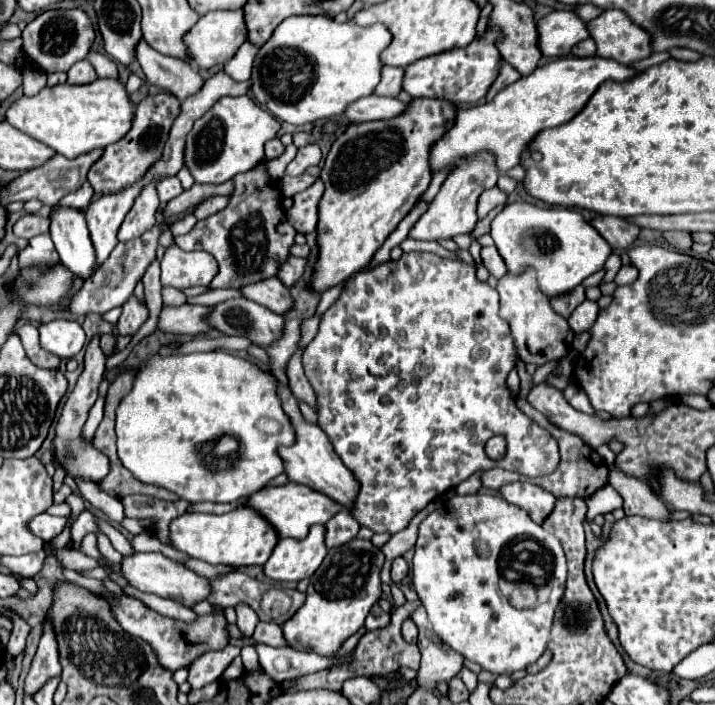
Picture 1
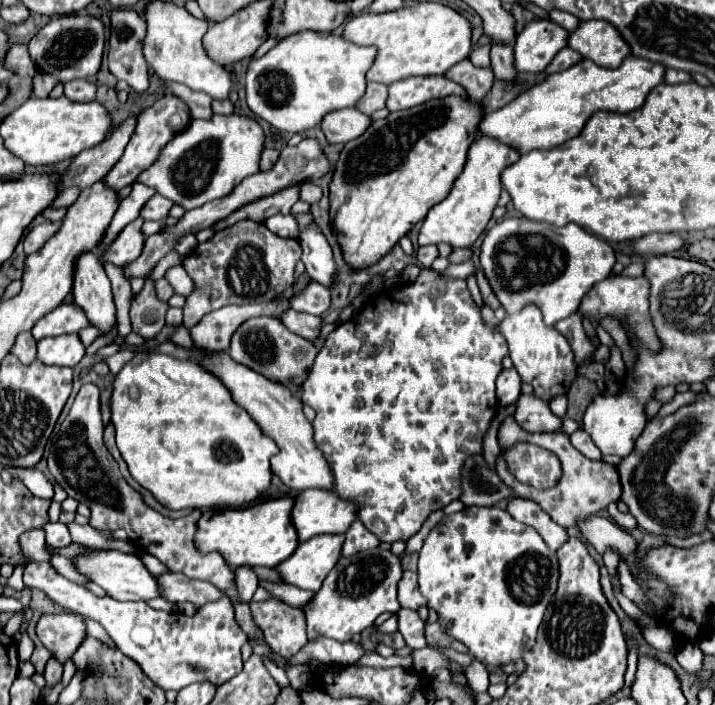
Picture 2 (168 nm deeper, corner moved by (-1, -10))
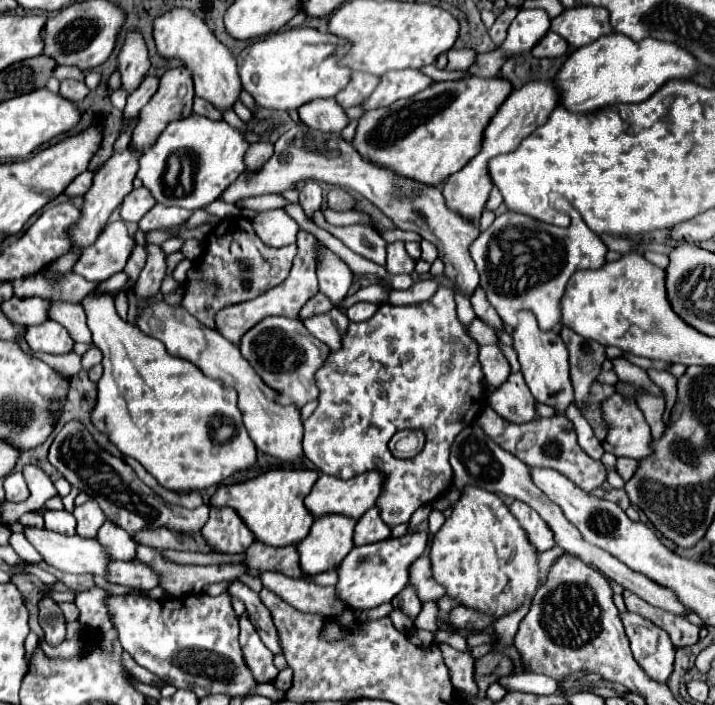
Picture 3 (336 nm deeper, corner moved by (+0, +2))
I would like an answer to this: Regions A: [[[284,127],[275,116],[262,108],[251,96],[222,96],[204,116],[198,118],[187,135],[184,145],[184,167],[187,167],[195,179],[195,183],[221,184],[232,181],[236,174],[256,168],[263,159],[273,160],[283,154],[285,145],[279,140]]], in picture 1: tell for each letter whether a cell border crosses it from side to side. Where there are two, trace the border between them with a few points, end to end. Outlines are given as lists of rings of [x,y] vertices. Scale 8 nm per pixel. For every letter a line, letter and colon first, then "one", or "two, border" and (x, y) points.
A: two, border (278, 136), (269, 139), (264, 144), (264, 158)

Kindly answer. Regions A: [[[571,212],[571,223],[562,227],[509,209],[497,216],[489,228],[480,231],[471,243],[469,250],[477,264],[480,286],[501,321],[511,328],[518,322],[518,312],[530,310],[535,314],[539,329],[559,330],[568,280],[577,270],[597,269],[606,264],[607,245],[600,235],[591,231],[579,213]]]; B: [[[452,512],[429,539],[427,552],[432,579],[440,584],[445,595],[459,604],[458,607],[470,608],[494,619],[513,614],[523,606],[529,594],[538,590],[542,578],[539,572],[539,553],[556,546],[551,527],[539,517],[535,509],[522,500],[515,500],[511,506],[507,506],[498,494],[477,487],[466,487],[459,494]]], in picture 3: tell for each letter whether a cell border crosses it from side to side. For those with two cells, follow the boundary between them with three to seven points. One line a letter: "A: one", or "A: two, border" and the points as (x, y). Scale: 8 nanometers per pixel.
A: one
B: two, border (509, 506), (510, 512), (539, 552)

